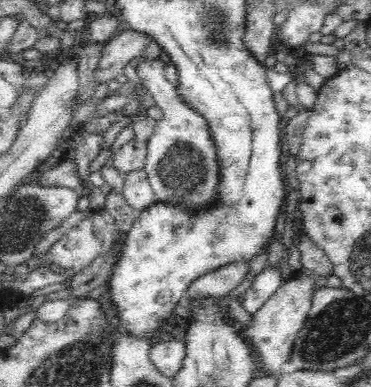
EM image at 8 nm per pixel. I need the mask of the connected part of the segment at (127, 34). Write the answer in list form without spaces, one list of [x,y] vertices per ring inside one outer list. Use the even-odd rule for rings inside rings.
[[[128,29],[112,36],[105,42],[103,51],[96,68],[97,82],[106,82],[115,80],[118,74],[124,74],[123,70],[126,64],[141,56],[146,50],[146,46],[152,42],[152,37],[144,32]]]

